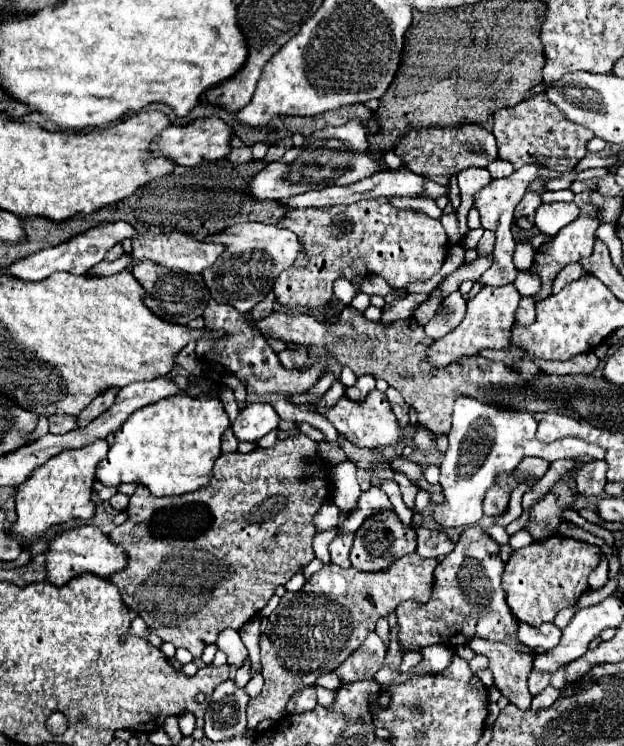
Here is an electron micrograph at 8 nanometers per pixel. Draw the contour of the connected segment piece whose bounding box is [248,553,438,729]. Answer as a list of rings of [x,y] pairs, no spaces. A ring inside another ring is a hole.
[[[412,553],[398,559],[390,569],[378,573],[364,573],[354,567],[342,569],[336,565],[324,565],[318,573],[314,573],[318,577],[312,583],[304,585],[298,593],[286,593],[276,611],[270,615],[266,631],[260,637],[264,687],[262,693],[248,703],[248,727],[254,729],[262,719],[276,721],[282,717],[294,691],[310,687],[320,675],[334,671],[334,667],[356,651],[368,633],[376,629],[376,621],[380,617],[388,617],[402,601],[428,601],[432,595],[436,563],[436,559],[424,559],[418,553]],[[332,575],[344,575],[344,585],[332,579]],[[332,613],[344,613],[344,627],[328,623]]]

